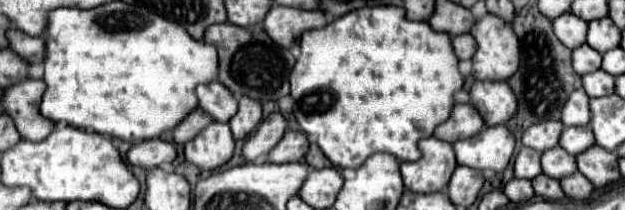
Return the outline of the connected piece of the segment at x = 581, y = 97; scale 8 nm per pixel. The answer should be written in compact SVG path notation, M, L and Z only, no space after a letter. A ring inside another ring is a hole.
M583 89L573 91L565 103L565 109L561 111L563 125L587 125L589 117L589 95Z

